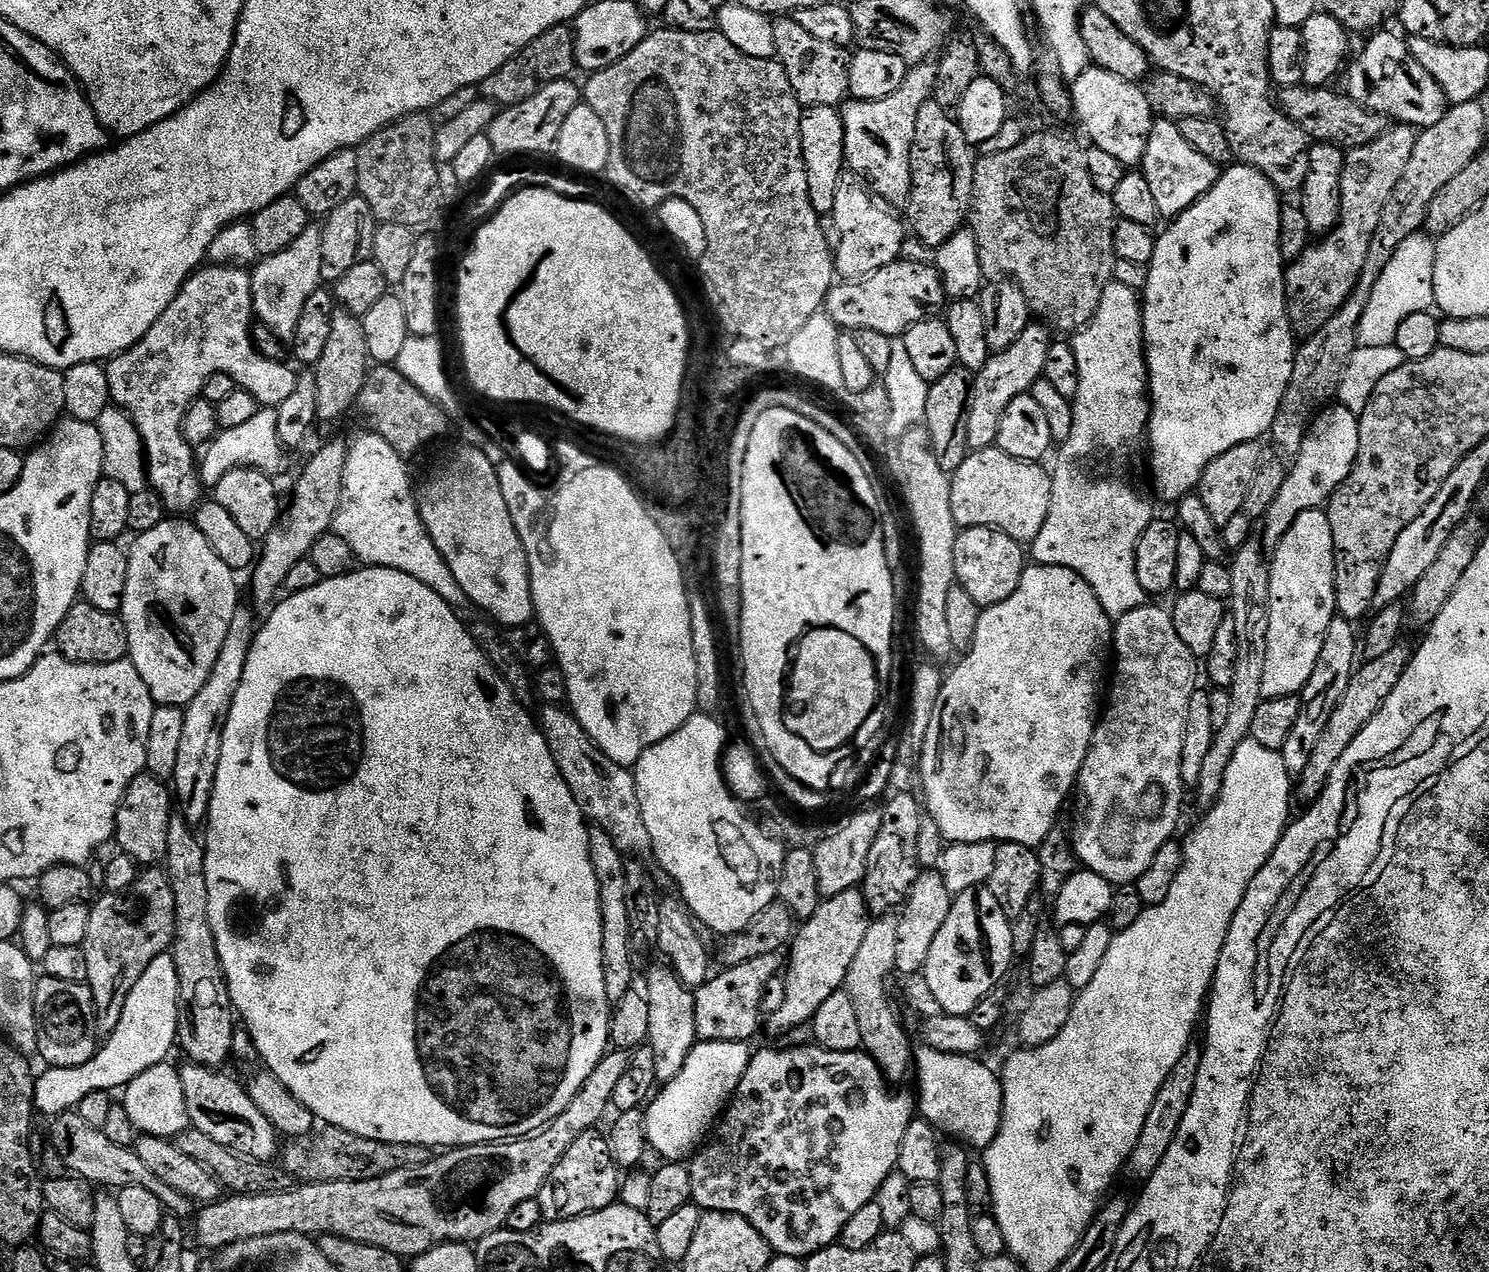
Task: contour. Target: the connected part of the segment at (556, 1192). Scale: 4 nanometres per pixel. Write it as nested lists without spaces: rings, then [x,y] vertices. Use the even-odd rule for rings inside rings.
[[[596,1130],[587,1132],[554,1170],[550,1193],[557,1217],[572,1220],[576,1216],[585,1216],[587,1212],[597,1212],[617,1203],[622,1192],[622,1169],[612,1155],[611,1143],[605,1137],[603,1140],[600,1134]]]

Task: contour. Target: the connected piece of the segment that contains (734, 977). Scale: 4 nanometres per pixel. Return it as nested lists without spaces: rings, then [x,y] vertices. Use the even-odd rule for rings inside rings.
[[[762,954],[762,958],[747,960],[733,968],[725,967],[724,972],[717,971],[707,984],[699,985],[696,992],[697,1037],[701,1041],[751,1041],[751,1036],[762,1028],[760,1007],[764,1004],[768,983],[780,972],[780,959],[777,954]]]

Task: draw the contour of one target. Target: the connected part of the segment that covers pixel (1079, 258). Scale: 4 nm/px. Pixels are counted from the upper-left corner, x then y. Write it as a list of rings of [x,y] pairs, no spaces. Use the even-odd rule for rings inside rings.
[[[1033,131],[1014,150],[977,159],[972,203],[974,220],[976,216],[974,231],[985,270],[993,268],[1019,284],[1037,317],[1057,324],[1069,334],[1085,328],[1095,318],[1106,286],[1114,283],[1118,259],[1116,202],[1094,182],[1088,152],[1056,152],[1054,133]]]

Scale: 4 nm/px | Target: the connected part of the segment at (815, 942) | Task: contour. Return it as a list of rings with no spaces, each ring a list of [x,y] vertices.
[[[854,887],[842,894],[827,897],[820,909],[799,925],[798,935],[790,945],[790,953],[796,961],[788,972],[784,1001],[781,1002],[780,1009],[766,1020],[766,1028],[774,1035],[792,1032],[803,1024],[811,1025],[822,1002],[826,1002],[826,998],[830,998],[830,994],[839,988],[845,987],[852,963],[858,958],[858,950],[862,950],[862,942],[866,942],[870,923],[870,900],[860,891],[859,887]]]

